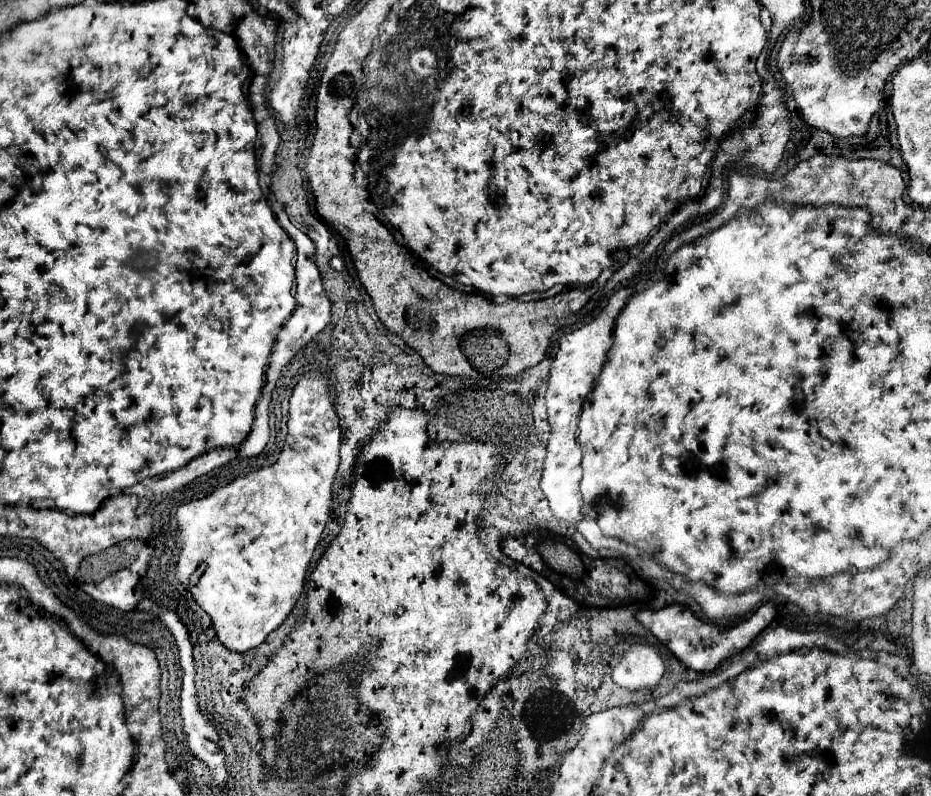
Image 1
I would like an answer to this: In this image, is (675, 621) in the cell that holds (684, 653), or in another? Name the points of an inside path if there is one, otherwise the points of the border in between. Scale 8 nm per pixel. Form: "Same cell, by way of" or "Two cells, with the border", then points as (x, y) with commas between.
Same cell, by way of (675, 637)

